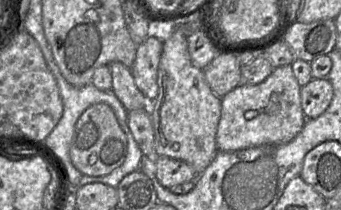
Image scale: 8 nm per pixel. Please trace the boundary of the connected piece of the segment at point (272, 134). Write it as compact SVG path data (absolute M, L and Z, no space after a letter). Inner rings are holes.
M291 65L275 68L261 83L239 85L221 98L216 132L218 151L233 152L262 145L283 145L302 130L306 117L301 106L301 86Z

